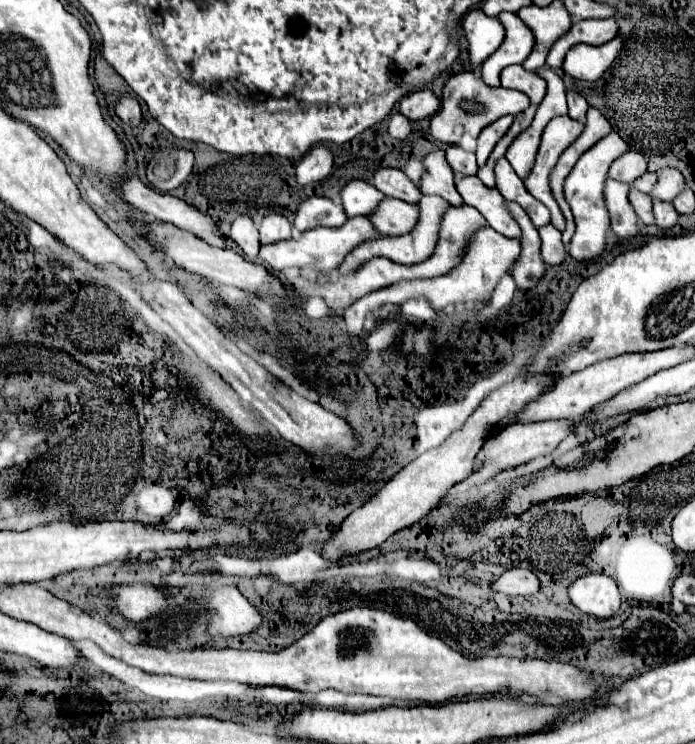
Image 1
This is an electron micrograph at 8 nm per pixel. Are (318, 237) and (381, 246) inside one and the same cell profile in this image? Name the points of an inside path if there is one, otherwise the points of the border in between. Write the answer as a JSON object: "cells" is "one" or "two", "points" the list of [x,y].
{"cells":"two","points":[[336,272],[341,263],[346,259],[346,256],[356,246],[360,246],[361,243],[377,238],[377,235],[380,235]]}

